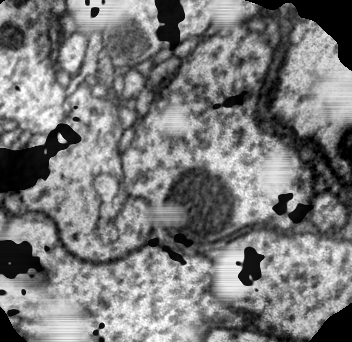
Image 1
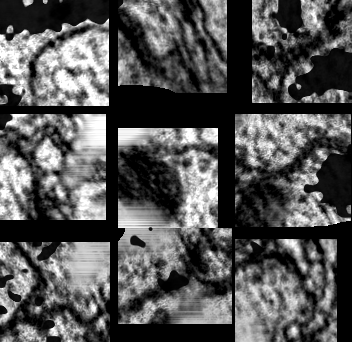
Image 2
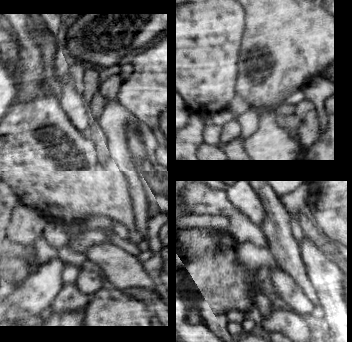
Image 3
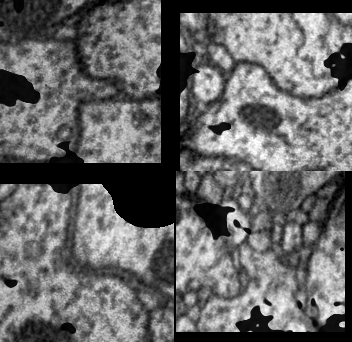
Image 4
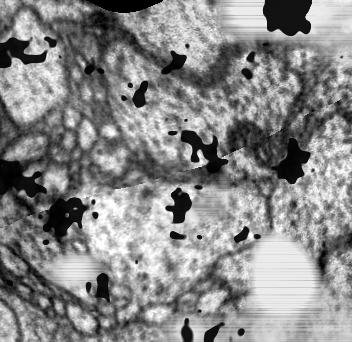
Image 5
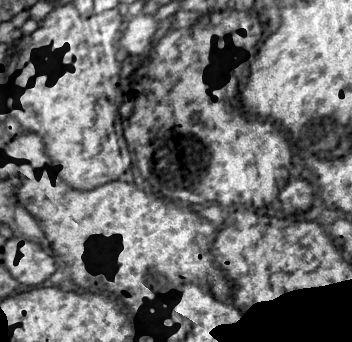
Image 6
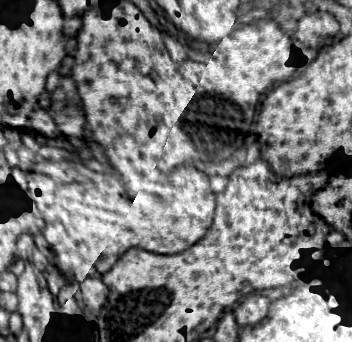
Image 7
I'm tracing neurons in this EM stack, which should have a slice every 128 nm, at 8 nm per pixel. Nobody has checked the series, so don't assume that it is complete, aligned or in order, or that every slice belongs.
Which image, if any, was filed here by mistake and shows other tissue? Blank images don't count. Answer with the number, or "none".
3

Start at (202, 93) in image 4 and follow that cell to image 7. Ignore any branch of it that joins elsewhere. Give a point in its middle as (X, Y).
(95, 293)

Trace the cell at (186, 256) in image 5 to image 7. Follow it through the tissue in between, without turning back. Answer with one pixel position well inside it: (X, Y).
(97, 236)

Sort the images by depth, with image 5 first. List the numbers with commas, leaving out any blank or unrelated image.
5, 6, 2, 4, 1, 7

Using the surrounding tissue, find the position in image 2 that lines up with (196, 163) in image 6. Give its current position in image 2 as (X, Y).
(142, 201)

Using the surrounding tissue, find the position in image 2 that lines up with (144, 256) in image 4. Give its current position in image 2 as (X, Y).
(279, 199)

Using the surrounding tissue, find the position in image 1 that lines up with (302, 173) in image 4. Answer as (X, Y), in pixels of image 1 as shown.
(150, 32)

